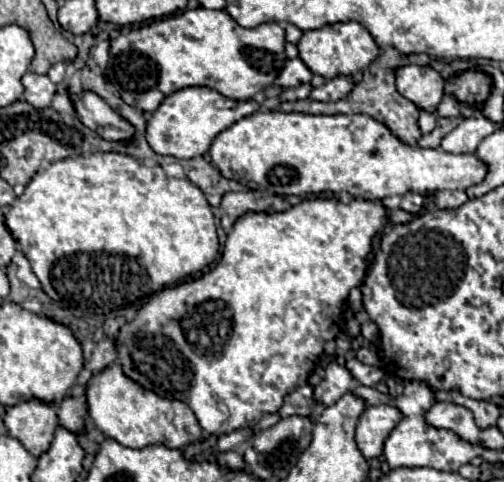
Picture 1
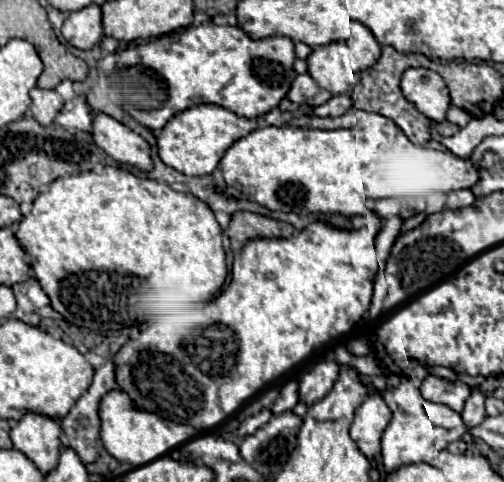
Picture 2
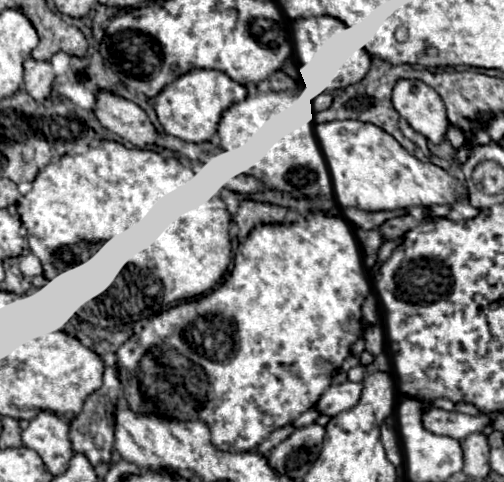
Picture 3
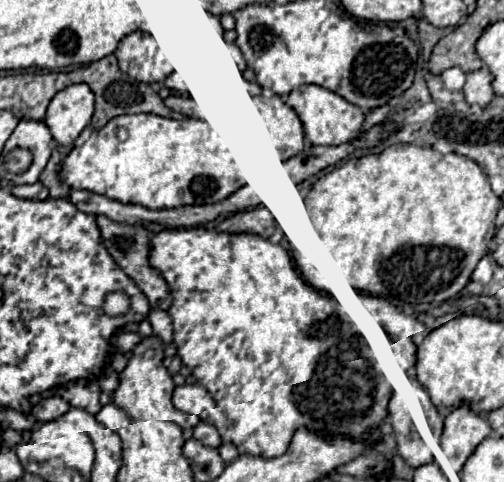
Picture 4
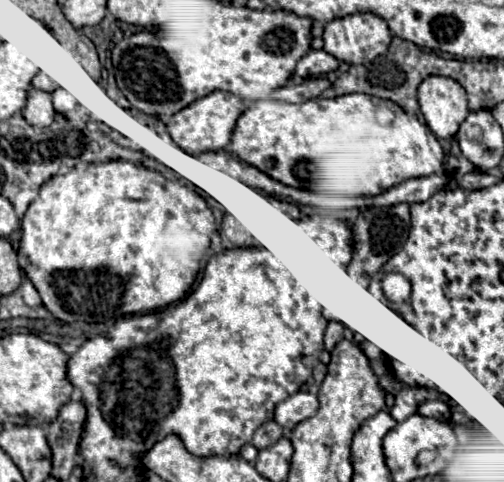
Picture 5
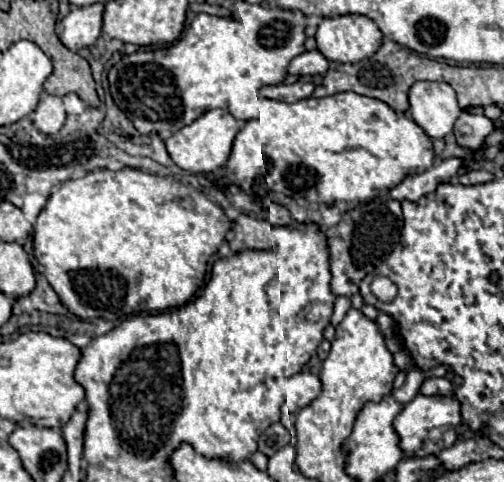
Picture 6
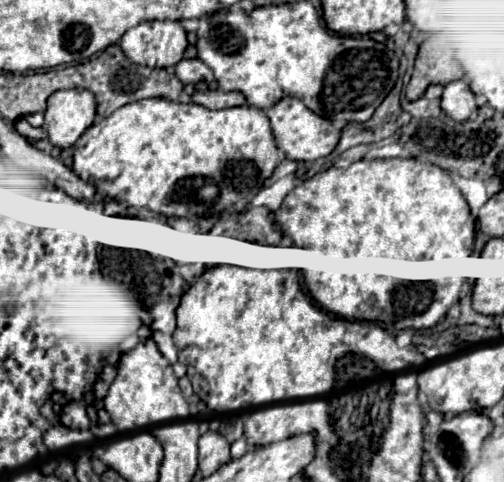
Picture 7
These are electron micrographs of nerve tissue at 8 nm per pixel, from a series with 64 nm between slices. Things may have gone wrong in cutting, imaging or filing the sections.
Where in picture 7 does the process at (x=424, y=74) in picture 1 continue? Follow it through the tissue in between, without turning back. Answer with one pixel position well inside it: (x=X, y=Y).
(x=68, y=113)

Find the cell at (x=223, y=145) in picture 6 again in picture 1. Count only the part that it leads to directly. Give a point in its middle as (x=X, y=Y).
(x=186, y=124)

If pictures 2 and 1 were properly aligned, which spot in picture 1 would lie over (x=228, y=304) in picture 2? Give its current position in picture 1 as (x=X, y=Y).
(x=218, y=281)

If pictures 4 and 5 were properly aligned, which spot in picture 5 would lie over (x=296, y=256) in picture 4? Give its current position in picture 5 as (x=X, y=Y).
(x=200, y=264)

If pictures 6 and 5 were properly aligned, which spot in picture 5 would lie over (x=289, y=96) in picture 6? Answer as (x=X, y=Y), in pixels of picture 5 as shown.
(x=299, y=97)

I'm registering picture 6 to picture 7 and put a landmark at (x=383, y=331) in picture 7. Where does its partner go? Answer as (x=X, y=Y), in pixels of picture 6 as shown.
(x=126, y=321)

